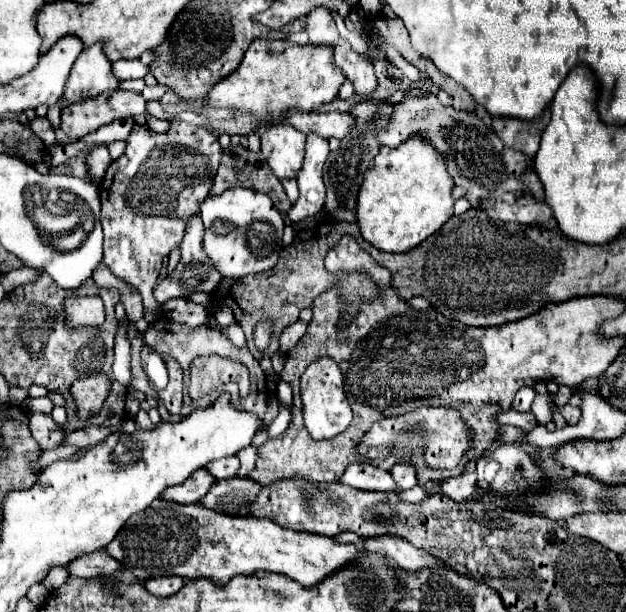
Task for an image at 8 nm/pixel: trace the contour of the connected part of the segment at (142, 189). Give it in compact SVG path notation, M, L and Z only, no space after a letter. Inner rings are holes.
M185 114L185 118L175 118L167 132L157 134L147 126L137 126L131 130L127 138L125 154L111 162L107 168L103 182L99 186L101 196L101 224L105 232L105 258L103 262L111 268L111 272L135 286L141 292L145 309L144 318L149 324L161 316L161 306L153 298L153 288L159 278L159 270L163 266L163 258L181 244L185 234L185 218L189 222L191 216L199 214L201 202L209 196L213 186L219 162L223 156L223 148L213 132L203 126L203 120L197 114Z

